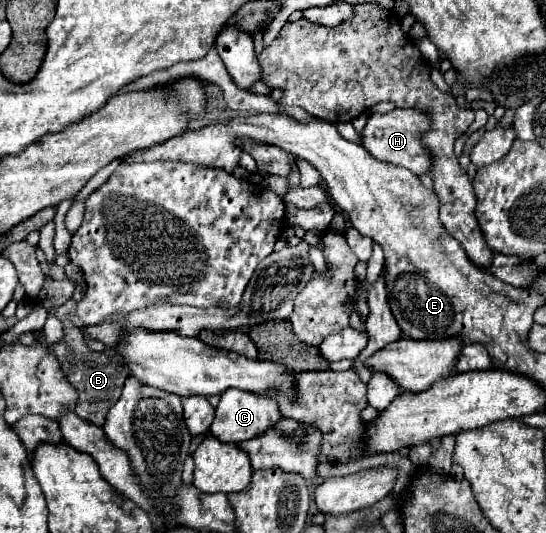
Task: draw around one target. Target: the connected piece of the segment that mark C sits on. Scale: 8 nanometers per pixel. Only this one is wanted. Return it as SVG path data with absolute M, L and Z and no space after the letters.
M230 388L220 396L220 404L216 408L216 416L210 426L210 434L220 438L222 442L238 444L248 438L262 436L266 430L274 428L280 420L282 420L282 414L278 410L278 402L274 402L272 398L266 398L266 396L262 398L258 394L248 394L248 392Z

